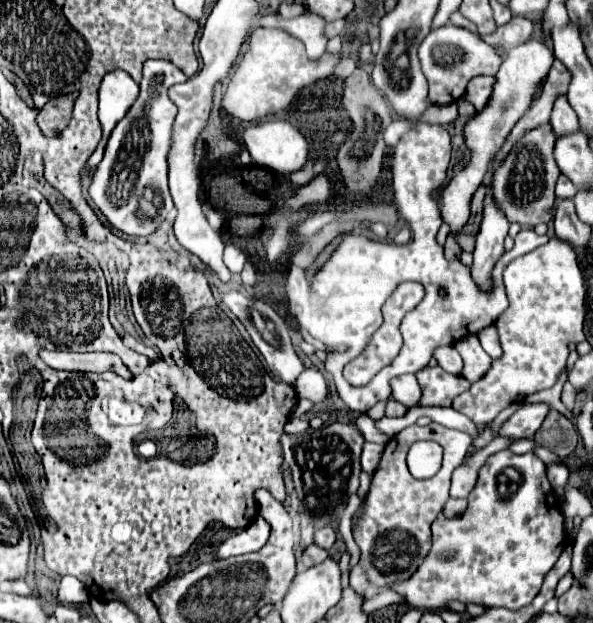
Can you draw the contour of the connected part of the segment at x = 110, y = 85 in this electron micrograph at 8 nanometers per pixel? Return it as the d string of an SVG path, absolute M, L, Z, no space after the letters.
M124 70L108 72L102 78L100 90L98 90L98 119L102 128L102 138L94 154L88 158L90 168L94 168L102 160L104 146L106 146L106 140L110 138L110 132L132 108L132 102L136 102L136 94L140 94L138 88L140 86Z

